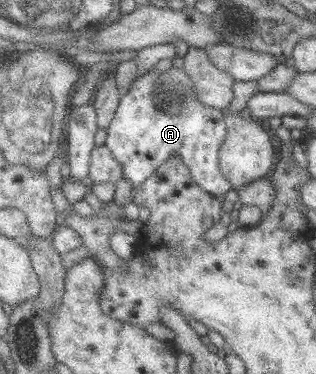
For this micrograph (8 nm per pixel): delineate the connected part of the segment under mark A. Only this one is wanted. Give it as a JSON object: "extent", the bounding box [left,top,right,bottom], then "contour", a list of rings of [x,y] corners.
{"extent":[105,66,233,197],"contour":[[[172,66],[166,71],[158,71],[153,68],[132,82],[129,90],[123,93],[115,118],[107,129],[105,144],[124,166],[124,176],[135,187],[147,181],[169,157],[179,156],[191,169],[192,177],[202,189],[216,197],[223,197],[225,192],[233,189],[232,182],[225,176],[220,167],[220,148],[227,137],[228,122],[225,112],[207,106],[198,97],[191,75],[184,67]]]}

